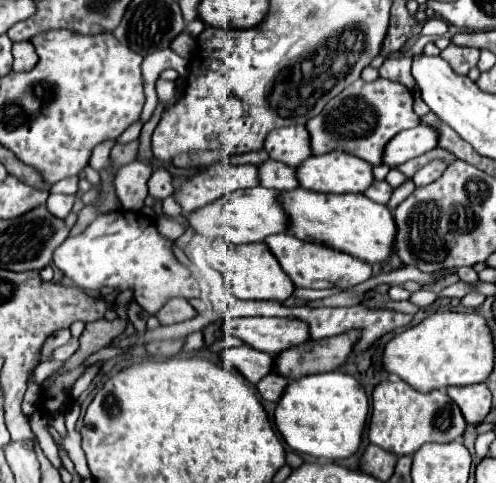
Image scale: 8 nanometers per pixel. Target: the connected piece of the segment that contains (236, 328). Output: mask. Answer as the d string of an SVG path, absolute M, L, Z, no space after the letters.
M232 318L223 320L221 331L274 356L310 340L308 324L296 318Z

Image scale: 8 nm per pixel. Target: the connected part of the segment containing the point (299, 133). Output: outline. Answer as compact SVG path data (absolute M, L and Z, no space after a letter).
M288 126L272 130L264 142L264 150L270 154L272 160L284 162L294 168L312 156L306 126Z

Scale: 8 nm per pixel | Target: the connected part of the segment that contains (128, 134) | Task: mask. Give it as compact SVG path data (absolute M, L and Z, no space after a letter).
M134 122L116 142L118 142L118 144L128 144L128 142L132 142L132 140L138 140L140 130L142 130L142 124L140 124L140 122Z

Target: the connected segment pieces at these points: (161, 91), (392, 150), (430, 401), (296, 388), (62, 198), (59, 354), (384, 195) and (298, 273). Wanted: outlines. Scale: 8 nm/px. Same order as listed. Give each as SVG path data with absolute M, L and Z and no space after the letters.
M158 80L158 82L156 82L156 92L158 92L158 100L166 106L166 104L174 98L174 94L176 94L176 86L174 86L174 82Z
M420 122L416 128L404 130L394 140L388 142L384 150L384 164L400 166L416 156L422 156L428 150L436 148L438 138L440 138L440 132L436 132L434 126Z
M386 380L378 384L372 394L372 406L374 410L368 428L370 442L398 456L414 454L426 442L454 442L458 436L464 434L466 428L466 420L460 408L446 392L434 390L428 394L420 394L402 380Z
M332 370L292 380L276 406L274 420L284 442L294 452L328 460L344 460L360 448L368 410L368 396L360 382L346 372Z
M50 194L48 196L48 202L46 202L46 208L58 216L58 218L66 218L68 212L72 210L72 204L74 204L76 196L66 196L66 194Z
M72 340L70 344L64 344L64 346L56 348L56 350L52 350L52 356L50 356L50 360L58 360L58 362L64 362L64 360L68 360L68 358L74 354L74 344L76 344L76 340Z
M380 180L380 182L374 182L366 192L364 196L368 196L370 200L378 202L378 204L388 204L390 196L392 196L392 186L386 182L386 180Z
M274 234L264 240L272 254L278 258L282 270L290 276L296 288L348 288L360 284L372 276L372 268L354 256L336 252L316 242L296 240L292 234Z

